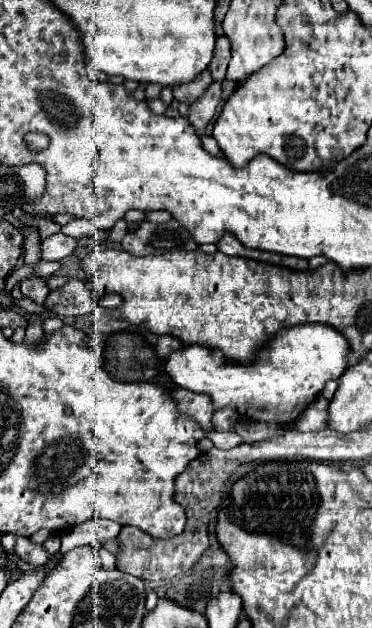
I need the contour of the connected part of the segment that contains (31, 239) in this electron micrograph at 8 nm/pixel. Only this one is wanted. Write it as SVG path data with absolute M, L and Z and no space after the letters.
M27 228L24 233L26 233L26 253L24 253L24 261L26 261L26 265L36 265L38 261L42 261L38 231L34 228Z

